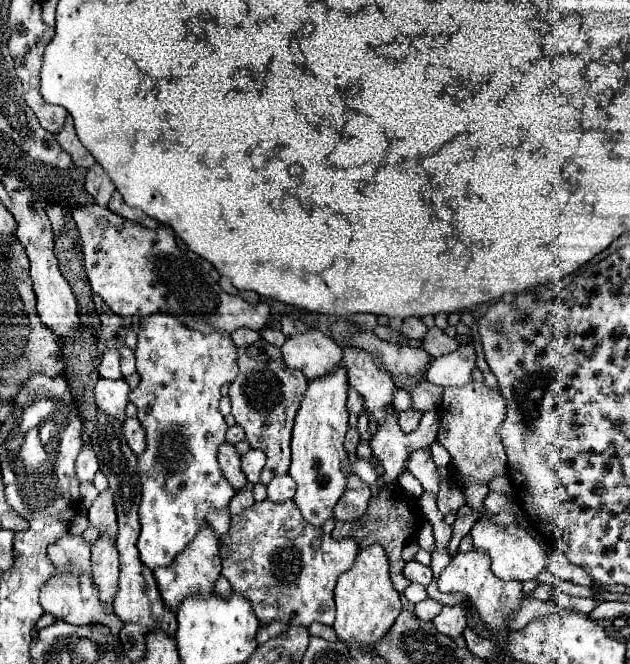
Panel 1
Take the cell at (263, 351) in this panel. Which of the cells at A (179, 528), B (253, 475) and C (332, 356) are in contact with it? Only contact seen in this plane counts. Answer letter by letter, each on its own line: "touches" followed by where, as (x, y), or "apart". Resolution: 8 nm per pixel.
A: touches (237, 365)
B: touches (264, 463)
C: touches (291, 368)

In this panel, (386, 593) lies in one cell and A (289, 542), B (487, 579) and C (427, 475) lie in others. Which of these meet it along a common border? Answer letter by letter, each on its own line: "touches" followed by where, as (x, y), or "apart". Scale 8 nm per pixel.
A: touches (336, 583)
B: apart
C: apart

